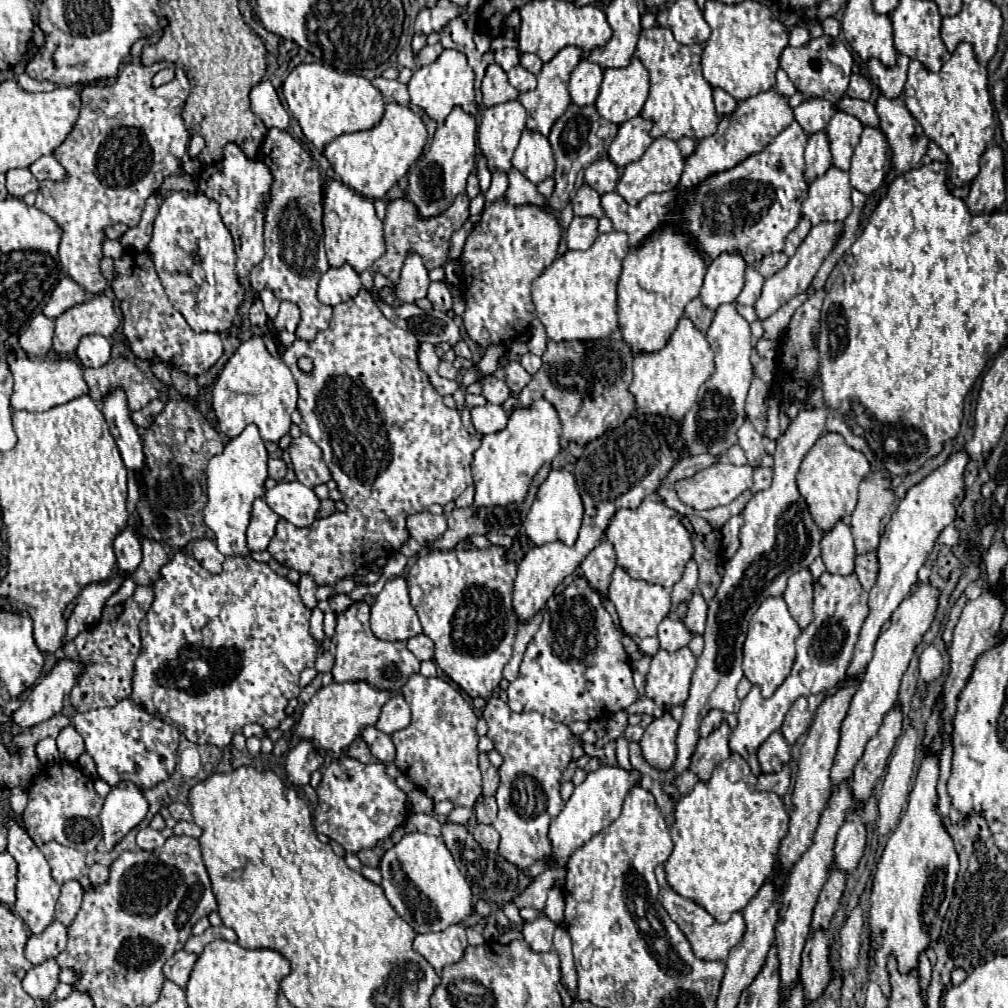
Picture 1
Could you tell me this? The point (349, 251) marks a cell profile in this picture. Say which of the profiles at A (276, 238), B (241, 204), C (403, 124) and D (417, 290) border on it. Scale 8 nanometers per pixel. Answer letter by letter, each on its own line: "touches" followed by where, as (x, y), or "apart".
A: touches (322, 226)
B: apart
C: touches (353, 189)
D: apart

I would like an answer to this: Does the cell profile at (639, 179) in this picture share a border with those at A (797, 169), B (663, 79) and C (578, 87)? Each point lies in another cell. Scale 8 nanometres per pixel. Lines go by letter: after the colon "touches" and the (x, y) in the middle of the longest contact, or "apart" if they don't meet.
A: touches (643, 197)
B: touches (666, 137)
C: apart

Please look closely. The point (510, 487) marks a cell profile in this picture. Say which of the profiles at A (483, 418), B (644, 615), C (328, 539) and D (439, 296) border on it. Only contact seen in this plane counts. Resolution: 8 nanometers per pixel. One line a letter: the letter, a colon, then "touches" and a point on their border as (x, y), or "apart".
A: touches (499, 429)
B: apart
C: touches (471, 461)
D: apart

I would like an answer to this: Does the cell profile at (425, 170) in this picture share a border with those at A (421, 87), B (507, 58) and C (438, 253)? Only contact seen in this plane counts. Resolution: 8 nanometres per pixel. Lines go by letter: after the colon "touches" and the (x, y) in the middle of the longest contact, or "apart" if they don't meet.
A: touches (462, 109)
B: apart
C: touches (431, 215)

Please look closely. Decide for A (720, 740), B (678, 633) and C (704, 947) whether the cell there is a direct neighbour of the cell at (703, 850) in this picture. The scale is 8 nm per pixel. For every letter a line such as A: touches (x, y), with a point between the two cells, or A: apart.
A: touches (714, 768)
B: apart
C: touches (703, 907)

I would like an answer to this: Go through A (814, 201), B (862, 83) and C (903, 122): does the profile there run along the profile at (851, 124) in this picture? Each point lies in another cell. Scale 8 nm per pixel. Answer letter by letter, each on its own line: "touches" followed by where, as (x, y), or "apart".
A: touches (839, 168)
B: apart
C: apart

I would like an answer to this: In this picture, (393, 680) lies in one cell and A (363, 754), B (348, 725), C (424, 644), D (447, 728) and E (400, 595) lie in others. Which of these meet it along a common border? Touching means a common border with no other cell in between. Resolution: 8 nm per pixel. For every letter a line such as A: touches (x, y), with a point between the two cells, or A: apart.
A: apart
B: touches (367, 682)
C: touches (411, 651)
D: touches (407, 679)
E: touches (376, 635)

